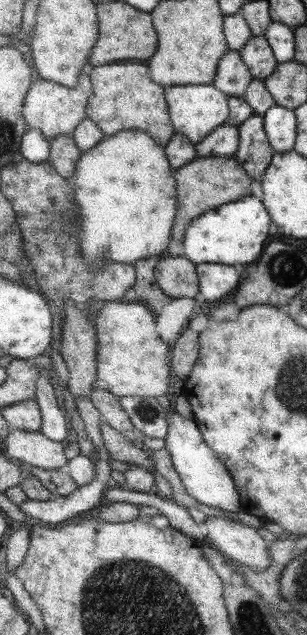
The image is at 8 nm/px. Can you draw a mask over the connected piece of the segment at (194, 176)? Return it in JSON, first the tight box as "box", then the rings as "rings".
{"box":[171,155,257,241],"rings":[[[234,155],[211,158],[196,157],[186,166],[174,169],[173,176],[176,179],[177,207],[180,207],[180,209],[177,208],[176,213],[176,215],[180,213],[180,219],[174,223],[171,233],[171,239],[174,241],[182,241],[188,221],[194,219],[196,215],[200,215],[200,211],[238,201],[257,190],[257,184],[243,170]]]}

